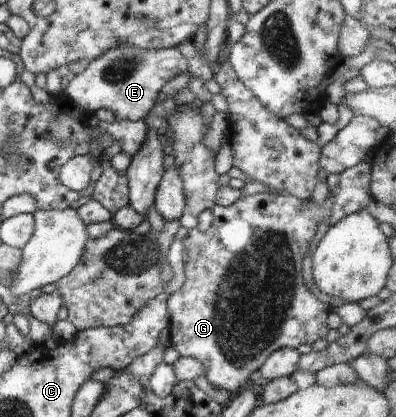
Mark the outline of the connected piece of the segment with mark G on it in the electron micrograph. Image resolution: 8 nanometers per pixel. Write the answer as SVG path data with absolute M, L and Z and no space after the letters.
M360 162L353 167L343 170L340 173L340 181L338 182L337 188L334 192L328 194L325 200L320 201L320 203L323 203L321 206L318 206L318 204L316 204L318 201L314 199L302 201L292 195L278 196L268 193L256 193L248 196L242 195L239 199L235 200L233 204L227 207L215 204L211 208L214 219L210 229L202 233L194 228L194 230L192 230L192 238L190 238L190 232L188 232L187 237L182 240L187 252L184 258L186 281L182 287L174 292L174 294L171 294L167 300L170 345L180 353L181 357L198 359L201 364L204 365L203 374L214 388L224 388L224 390L230 392L230 396L232 397L249 384L251 378L257 375L259 368L264 364L268 356L280 350L282 346L297 349L299 346L302 346L302 344L314 344L314 342L320 340L320 338L326 339L326 335L329 331L326 318L329 312L325 309L326 304L320 301L316 295L310 293L308 287L305 285L301 272L302 260L304 260L304 257L306 257L306 254L310 251L312 238L314 238L317 226L322 220L328 222L328 224L332 226L345 216L364 210L373 201L373 196L370 194L371 165L371 163Z

